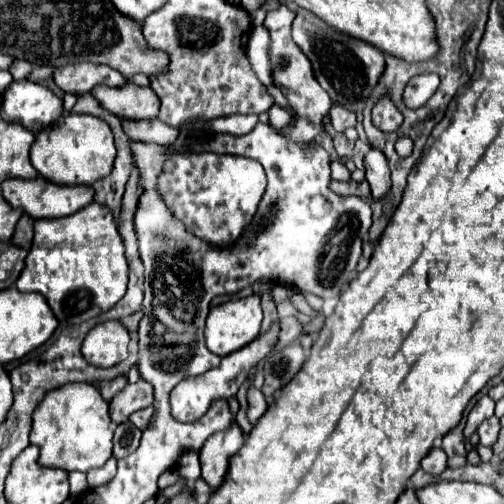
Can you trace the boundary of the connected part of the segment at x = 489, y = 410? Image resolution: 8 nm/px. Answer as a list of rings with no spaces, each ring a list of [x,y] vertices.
[[[482,396],[482,398],[474,404],[472,412],[468,414],[468,422],[466,422],[464,434],[466,434],[466,436],[470,436],[470,434],[478,428],[478,424],[480,424],[482,420],[490,418],[492,414],[494,414],[494,400],[492,400],[490,396]]]

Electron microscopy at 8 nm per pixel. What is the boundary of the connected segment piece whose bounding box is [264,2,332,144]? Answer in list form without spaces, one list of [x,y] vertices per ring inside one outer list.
[[[280,2],[278,8],[268,10],[264,26],[270,32],[270,66],[272,66],[272,78],[276,88],[280,88],[280,92],[284,94],[284,98],[288,100],[288,106],[292,110],[292,124],[280,128],[280,134],[296,144],[306,144],[312,142],[316,138],[316,134],[323,130],[322,118],[328,114],[332,100],[330,96],[322,90],[322,86],[318,84],[318,80],[314,78],[312,72],[312,64],[310,60],[304,56],[304,52],[294,44],[290,30],[292,30],[292,20],[294,20],[294,12]]]

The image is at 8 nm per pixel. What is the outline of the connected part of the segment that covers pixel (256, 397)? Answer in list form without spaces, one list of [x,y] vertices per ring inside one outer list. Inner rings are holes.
[[[250,386],[248,388],[248,412],[246,414],[248,414],[248,420],[252,424],[256,424],[256,420],[266,412],[266,406],[268,406],[268,402],[266,402],[264,394],[258,388]]]

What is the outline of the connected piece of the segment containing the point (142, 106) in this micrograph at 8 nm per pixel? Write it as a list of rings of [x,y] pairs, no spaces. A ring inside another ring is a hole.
[[[128,82],[122,88],[96,86],[92,88],[92,96],[112,114],[122,120],[154,120],[158,118],[160,100],[152,88],[136,86]]]

